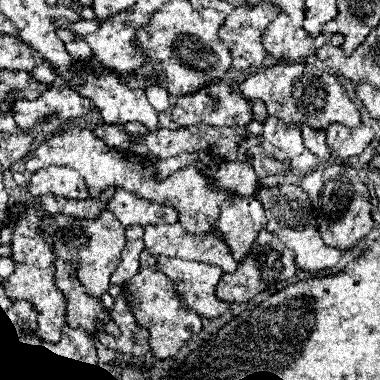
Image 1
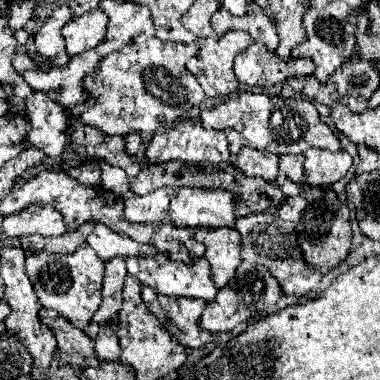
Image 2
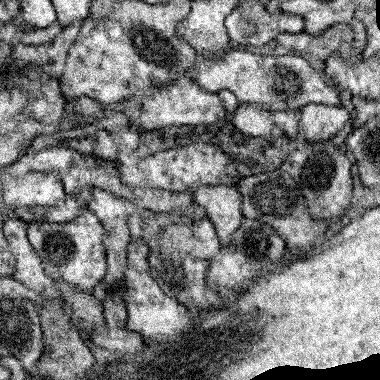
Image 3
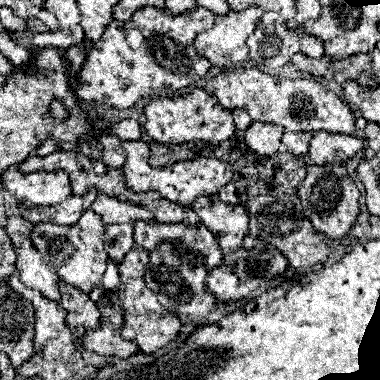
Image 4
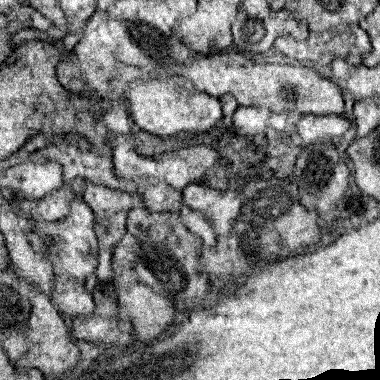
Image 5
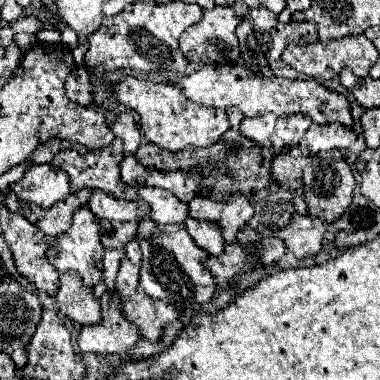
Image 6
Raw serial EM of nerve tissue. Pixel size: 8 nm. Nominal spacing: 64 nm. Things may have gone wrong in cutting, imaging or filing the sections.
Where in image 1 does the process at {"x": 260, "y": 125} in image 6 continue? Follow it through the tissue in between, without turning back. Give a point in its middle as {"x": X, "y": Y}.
{"x": 285, "y": 136}

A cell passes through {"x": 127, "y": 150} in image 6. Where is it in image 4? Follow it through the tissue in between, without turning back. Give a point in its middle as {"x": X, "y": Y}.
{"x": 128, "y": 130}

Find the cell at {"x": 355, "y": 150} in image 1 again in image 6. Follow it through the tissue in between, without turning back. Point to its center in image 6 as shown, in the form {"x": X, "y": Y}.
{"x": 321, "y": 138}

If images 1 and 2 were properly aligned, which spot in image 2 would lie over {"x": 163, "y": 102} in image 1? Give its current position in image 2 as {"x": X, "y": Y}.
{"x": 138, "y": 139}

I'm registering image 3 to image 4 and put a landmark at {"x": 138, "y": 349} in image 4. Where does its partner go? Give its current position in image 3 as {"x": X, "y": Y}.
{"x": 145, "y": 339}

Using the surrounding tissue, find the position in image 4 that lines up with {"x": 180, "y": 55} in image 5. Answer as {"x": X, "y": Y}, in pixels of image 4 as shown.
{"x": 195, "y": 66}

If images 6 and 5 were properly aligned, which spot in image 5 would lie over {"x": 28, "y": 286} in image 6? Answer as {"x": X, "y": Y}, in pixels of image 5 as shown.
{"x": 21, "y": 273}

